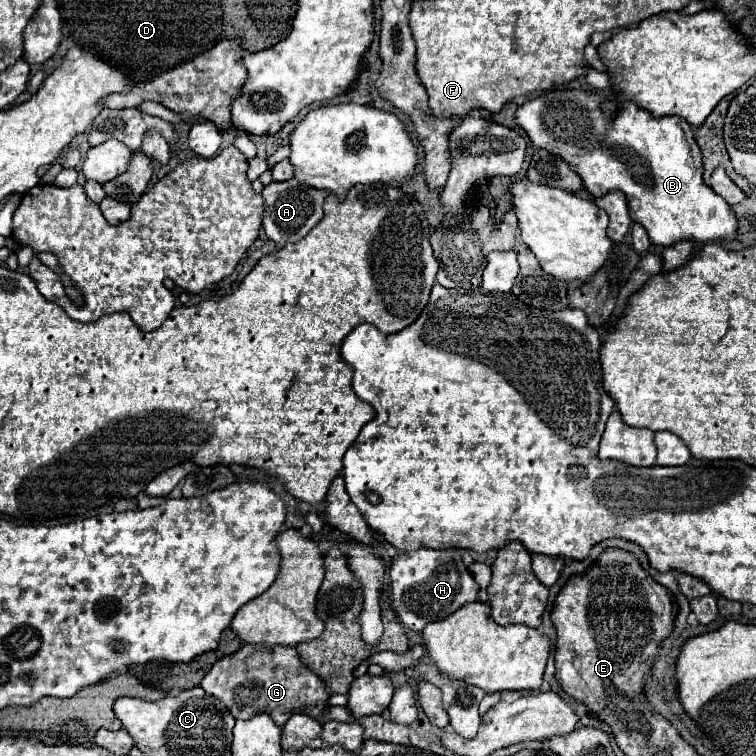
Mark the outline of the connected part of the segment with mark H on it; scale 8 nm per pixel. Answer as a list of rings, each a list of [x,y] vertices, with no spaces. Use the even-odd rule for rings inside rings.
[[[421,548],[411,554],[401,554],[391,560],[391,582],[393,582],[393,608],[399,620],[419,632],[425,624],[443,620],[463,604],[475,602],[479,584],[465,568],[459,552],[455,550],[429,550]]]

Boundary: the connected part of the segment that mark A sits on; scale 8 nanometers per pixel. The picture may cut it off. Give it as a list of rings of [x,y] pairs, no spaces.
[[[295,178],[285,182],[271,182],[263,188],[261,194],[265,198],[263,228],[267,232],[267,238],[273,240],[279,248],[283,248],[287,242],[299,242],[323,218],[323,200],[327,192],[309,188],[307,184],[301,184]]]

